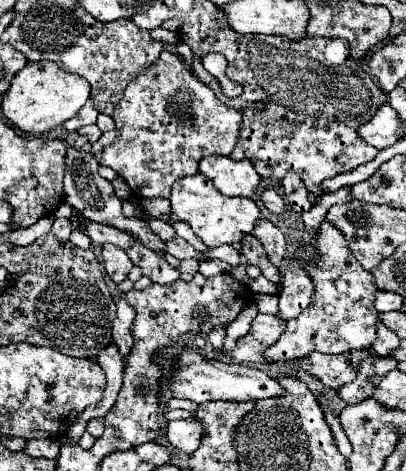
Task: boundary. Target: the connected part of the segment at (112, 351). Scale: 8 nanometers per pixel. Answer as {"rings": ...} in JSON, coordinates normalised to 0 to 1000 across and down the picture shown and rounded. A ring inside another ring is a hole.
{"rings":[[[268,730],[244,756],[239,756],[239,769],[244,777],[259,786],[264,794],[264,824],[259,824],[259,841],[249,845],[249,858],[229,862],[229,866],[214,866],[209,875],[200,875],[200,883],[180,896],[180,904],[170,909],[165,926],[190,938],[200,930],[200,921],[209,917],[209,900],[224,892],[224,887],[244,887],[244,883],[259,883],[268,875],[268,866],[278,862],[283,845],[288,845],[288,832],[298,824],[298,807],[303,807],[303,756],[293,747],[293,739],[283,730]]]}

